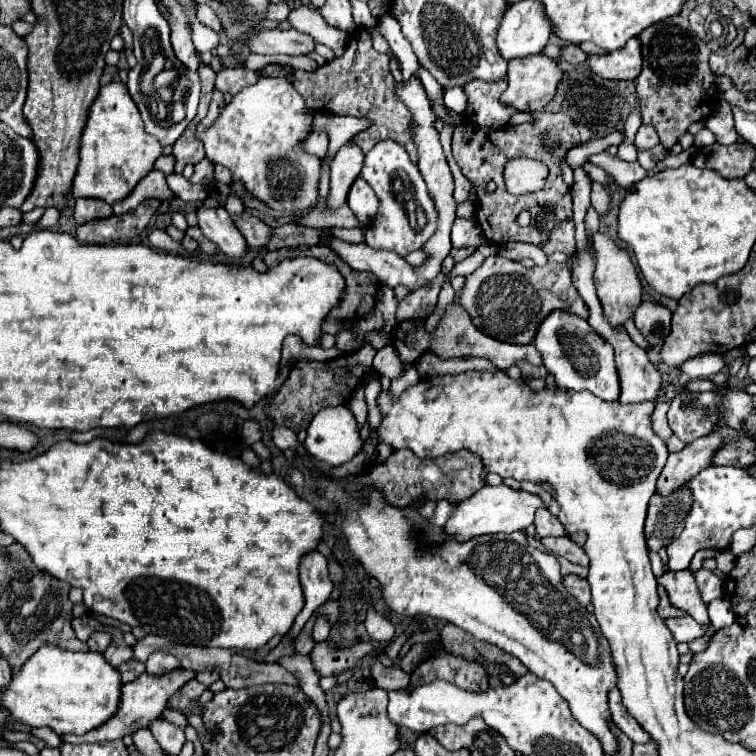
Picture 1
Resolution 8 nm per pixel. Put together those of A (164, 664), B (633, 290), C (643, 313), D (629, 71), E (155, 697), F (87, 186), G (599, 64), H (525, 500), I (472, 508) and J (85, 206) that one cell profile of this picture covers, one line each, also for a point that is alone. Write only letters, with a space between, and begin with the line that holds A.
A
B
C
D G
E
F
H I
J

